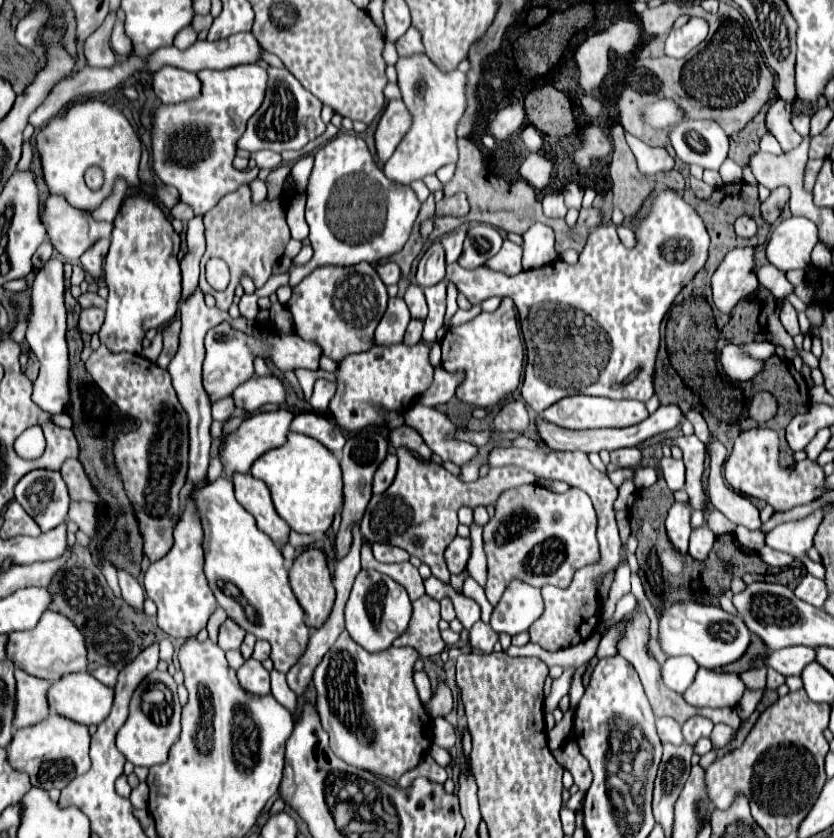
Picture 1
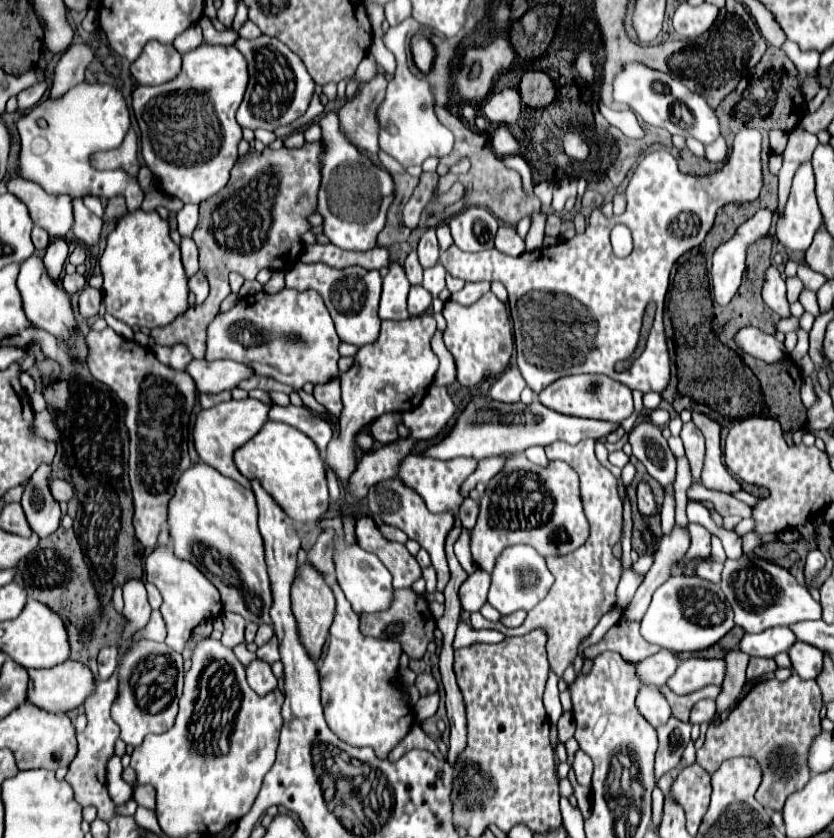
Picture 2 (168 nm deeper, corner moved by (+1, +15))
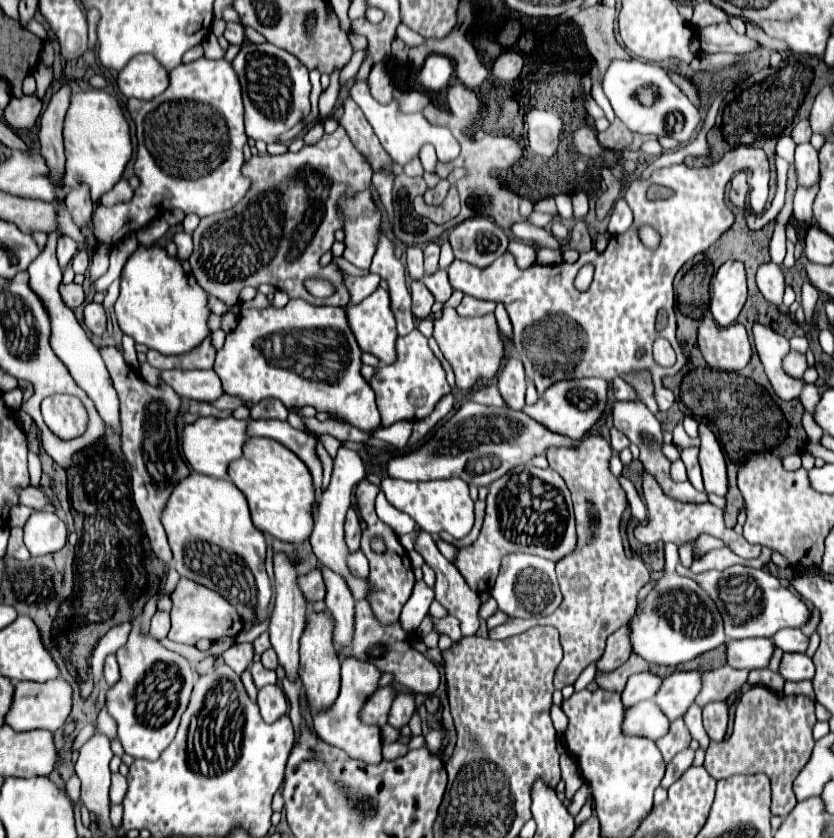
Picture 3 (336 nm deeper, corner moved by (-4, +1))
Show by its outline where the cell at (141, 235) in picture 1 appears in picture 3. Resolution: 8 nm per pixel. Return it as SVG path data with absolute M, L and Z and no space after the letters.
M138 247L130 255L122 271L120 297L116 301L116 319L124 335L132 337L136 343L146 345L148 349L156 349L162 355L184 355L210 335L210 313L212 311L208 307L208 293L196 283L194 277L190 283L188 273L182 269L182 265L174 257L170 257L162 247Z

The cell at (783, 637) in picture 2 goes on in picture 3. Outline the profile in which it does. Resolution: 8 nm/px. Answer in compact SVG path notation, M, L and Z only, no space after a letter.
M738 639L726 641L726 661L734 669L764 669L774 651L772 639Z

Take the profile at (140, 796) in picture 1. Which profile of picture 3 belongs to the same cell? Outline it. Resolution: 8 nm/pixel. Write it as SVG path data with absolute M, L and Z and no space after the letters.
M112 773L112 785L110 785L110 801L120 803L126 793L126 777L120 773Z

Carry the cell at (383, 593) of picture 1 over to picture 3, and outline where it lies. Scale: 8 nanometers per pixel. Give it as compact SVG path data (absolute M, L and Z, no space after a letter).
M340 447L338 449L338 455L334 459L334 469L332 469L332 481L328 485L328 489L324 491L322 499L320 499L320 507L318 507L318 515L316 515L316 523L314 523L314 531L310 535L310 545L312 545L312 551L314 555L318 557L318 561L326 567L330 567L332 571L340 573L346 583L350 585L352 589L352 595L354 599L364 599L366 593L370 591L370 585L366 579L356 579L350 575L348 567L346 567L346 557L348 557L348 549L346 549L346 543L344 543L344 517L346 517L346 511L348 507L352 505L352 489L358 481L364 479L364 461L360 457L358 451L352 451L348 447Z

